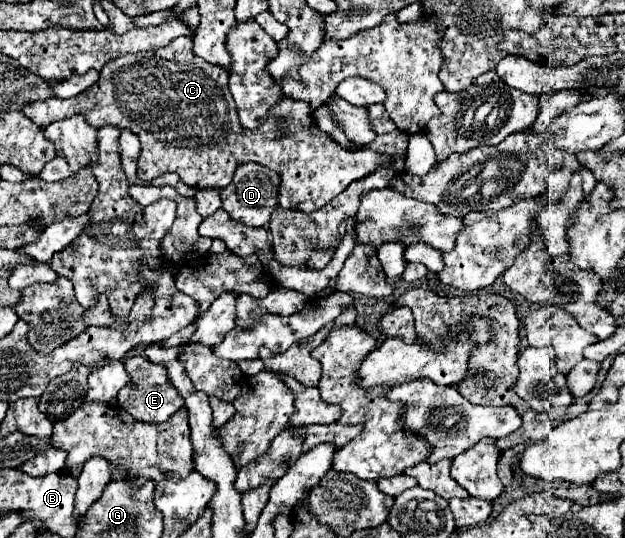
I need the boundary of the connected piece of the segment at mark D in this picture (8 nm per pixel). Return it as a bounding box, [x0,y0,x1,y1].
[220,163,280,227]

